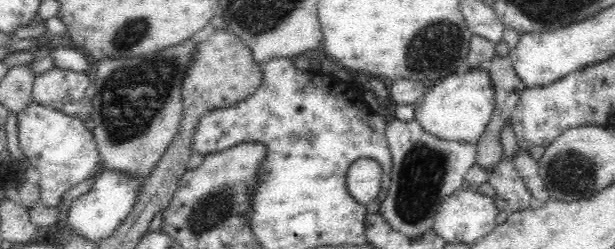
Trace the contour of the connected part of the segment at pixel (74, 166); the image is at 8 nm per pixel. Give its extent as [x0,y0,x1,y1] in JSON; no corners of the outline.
[17,102,100,207]

